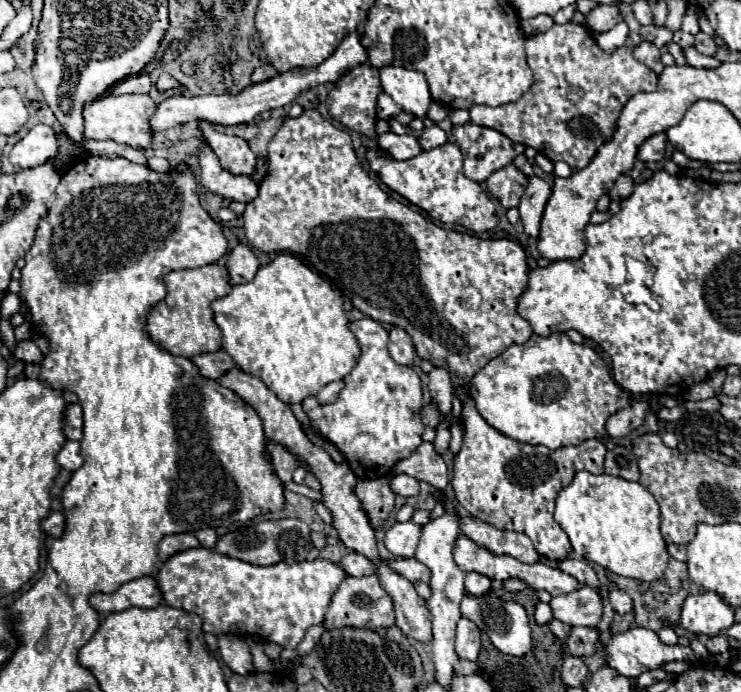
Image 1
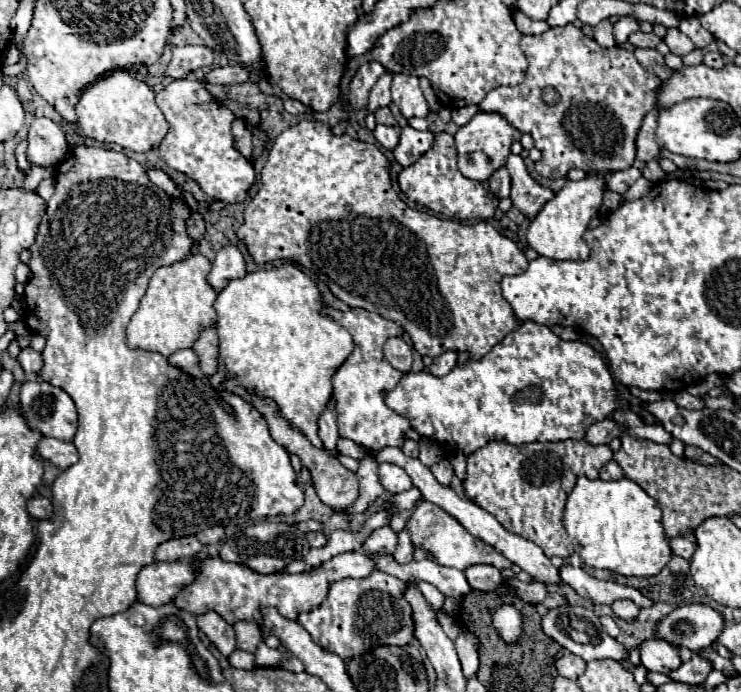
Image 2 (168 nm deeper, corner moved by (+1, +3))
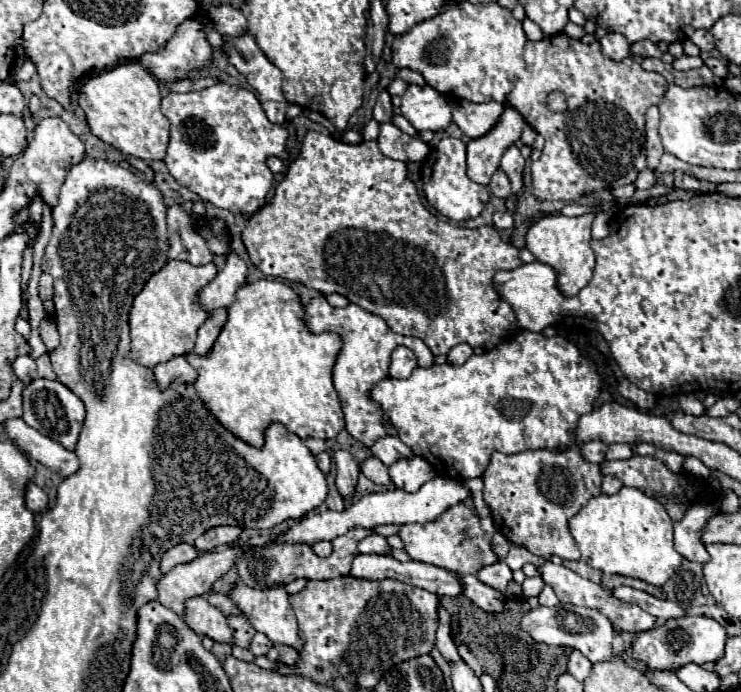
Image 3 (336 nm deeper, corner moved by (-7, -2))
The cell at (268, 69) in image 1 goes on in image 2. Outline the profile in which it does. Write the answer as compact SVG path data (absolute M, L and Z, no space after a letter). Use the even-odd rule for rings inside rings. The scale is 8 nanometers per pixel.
M219 66L213 70L207 70L203 80L211 84L231 86L231 84L243 84L249 78L249 70L243 66Z

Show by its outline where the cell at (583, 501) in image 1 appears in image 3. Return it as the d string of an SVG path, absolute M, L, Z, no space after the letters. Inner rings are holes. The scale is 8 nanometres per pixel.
M623 487L615 495L599 495L589 499L589 503L569 521L573 539L581 549L581 559L601 573L617 573L625 577L637 577L651 585L663 585L679 567L683 557L673 547L673 521L667 509L653 497L647 497L639 489Z

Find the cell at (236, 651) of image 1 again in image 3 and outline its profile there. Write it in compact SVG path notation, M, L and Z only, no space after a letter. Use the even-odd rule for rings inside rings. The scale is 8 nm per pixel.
M191 597L187 601L185 623L217 643L233 643L233 631L227 625L227 617L217 607L209 605L203 597Z

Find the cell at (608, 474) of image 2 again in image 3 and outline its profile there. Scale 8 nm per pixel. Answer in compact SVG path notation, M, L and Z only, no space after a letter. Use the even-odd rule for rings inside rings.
M605 475L605 477L603 477L603 483L601 483L603 493L613 495L613 493L617 493L621 487L623 487L623 483L621 483L619 479L615 479L615 475Z

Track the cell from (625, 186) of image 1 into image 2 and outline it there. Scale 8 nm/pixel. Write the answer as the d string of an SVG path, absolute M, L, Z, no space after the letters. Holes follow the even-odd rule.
M631 166L629 170L623 170L623 172L615 172L611 178L609 178L609 182L607 182L607 186L609 186L609 190L613 190L613 192L619 192L619 194L625 194L625 190L637 180L641 176L641 172L635 168L635 166Z

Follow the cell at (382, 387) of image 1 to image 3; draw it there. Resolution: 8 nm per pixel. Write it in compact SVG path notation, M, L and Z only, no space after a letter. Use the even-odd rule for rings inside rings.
M325 297L311 299L305 305L305 321L313 333L337 331L341 335L343 349L341 349L335 369L333 369L333 385L335 385L335 391L339 393L341 409L345 415L345 429L349 431L349 435L355 441L359 441L365 447L371 447L371 443L375 443L375 439L381 439L387 435L387 427L391 425L383 407L379 407L379 403L375 403L375 399L371 399L371 387L375 387L375 383L389 377L393 349L397 345L405 345L414 352L418 366L425 368L434 364L435 356L421 339L405 337L405 335L391 331L381 317L377 317L353 303L343 309L335 309L325 301Z

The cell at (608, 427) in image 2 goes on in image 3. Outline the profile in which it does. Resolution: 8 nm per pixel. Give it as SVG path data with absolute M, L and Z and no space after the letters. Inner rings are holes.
M597 439L591 443L583 443L581 445L581 455L591 461L591 463L601 463L605 459L605 451L607 451L607 443L599 443Z

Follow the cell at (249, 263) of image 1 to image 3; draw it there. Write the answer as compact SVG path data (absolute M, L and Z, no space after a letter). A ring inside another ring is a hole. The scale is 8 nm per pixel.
M229 251L225 255L223 271L219 271L217 277L211 283L207 283L199 293L203 309L215 311L221 307L229 307L235 301L237 289L245 285L245 279L247 279L245 261L235 251Z

